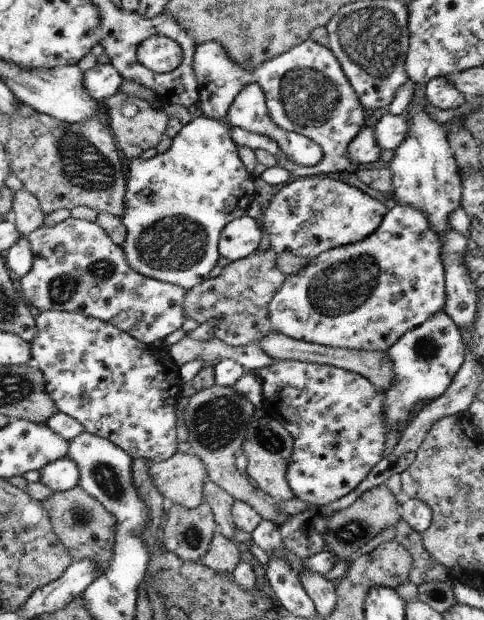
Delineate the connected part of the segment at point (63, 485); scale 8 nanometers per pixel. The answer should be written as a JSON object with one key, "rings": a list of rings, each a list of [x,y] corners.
{"rings":[[[67,457],[46,464],[40,471],[40,482],[52,492],[66,491],[78,485],[77,465]]]}

